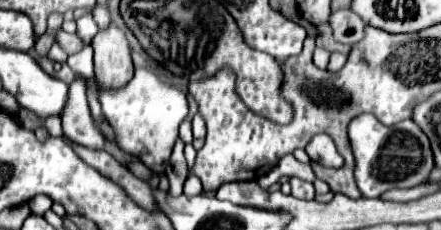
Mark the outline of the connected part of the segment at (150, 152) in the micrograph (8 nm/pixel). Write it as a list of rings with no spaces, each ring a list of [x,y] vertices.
[[[89,45],[83,47],[79,53],[71,55],[67,63],[73,71],[83,75],[89,81],[89,85],[93,87],[93,91],[97,93],[99,103],[103,107],[103,115],[109,121],[109,125],[113,127],[113,131],[117,133],[119,147],[123,147],[125,153],[141,157],[141,161],[149,169],[153,169],[157,175],[163,175],[165,165],[171,157],[175,139],[179,135],[179,125],[187,117],[187,111],[189,111],[187,95],[181,89],[161,81],[159,75],[149,67],[135,69],[133,79],[125,87],[101,89],[101,85],[95,79],[93,49]]]

